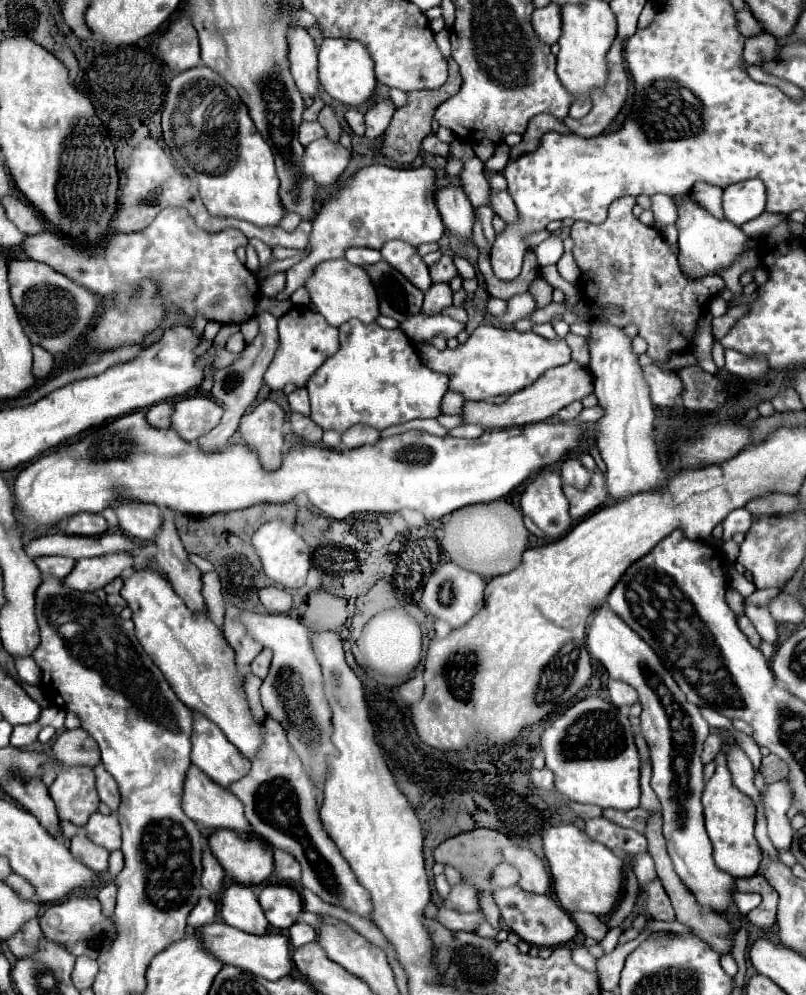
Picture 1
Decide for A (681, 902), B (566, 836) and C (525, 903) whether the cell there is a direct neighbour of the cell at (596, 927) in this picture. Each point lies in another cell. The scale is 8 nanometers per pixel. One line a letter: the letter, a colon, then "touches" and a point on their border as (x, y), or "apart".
A: apart
B: touches (587, 912)
C: touches (573, 921)

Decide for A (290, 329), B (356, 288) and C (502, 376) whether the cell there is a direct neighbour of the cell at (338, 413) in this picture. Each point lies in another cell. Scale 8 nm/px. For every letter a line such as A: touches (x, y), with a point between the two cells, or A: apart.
A: touches (326, 359)
B: touches (356, 319)
C: touches (431, 368)

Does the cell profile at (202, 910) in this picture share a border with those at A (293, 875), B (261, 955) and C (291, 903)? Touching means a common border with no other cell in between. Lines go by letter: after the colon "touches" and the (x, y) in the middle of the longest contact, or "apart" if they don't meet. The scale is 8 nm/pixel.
A: apart
B: touches (207, 924)
C: apart

